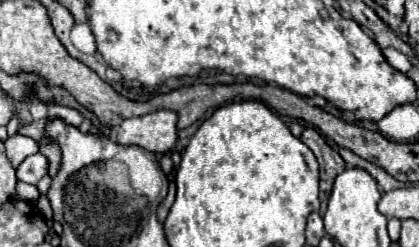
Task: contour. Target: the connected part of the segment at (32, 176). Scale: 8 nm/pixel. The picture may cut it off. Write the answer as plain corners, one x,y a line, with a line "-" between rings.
34,154
34,156
28,156
20,168
16,170
16,176
18,180
22,182
28,182
28,184
38,184
40,178
46,174
48,170
48,162
42,154

